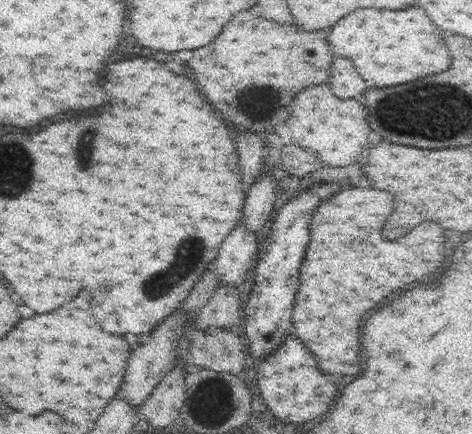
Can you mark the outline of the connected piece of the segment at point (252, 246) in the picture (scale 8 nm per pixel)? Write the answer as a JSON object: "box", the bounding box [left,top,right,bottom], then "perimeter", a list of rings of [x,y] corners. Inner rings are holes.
{"box":[213,226,260,285],"perimeter":[[[240,226],[234,228],[230,236],[226,236],[226,242],[222,242],[216,266],[213,268],[220,285],[244,284],[250,265],[258,258],[260,241],[255,232],[247,228],[244,230]]]}

